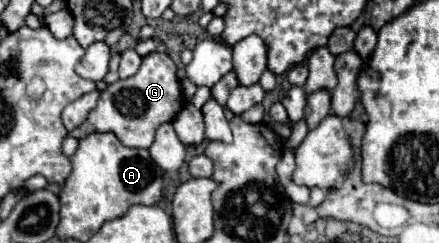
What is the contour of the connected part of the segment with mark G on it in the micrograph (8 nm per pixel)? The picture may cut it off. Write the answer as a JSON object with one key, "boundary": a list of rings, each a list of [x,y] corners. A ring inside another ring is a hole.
{"boundary":[[[150,53],[142,59],[142,67],[136,75],[110,83],[98,99],[98,105],[88,113],[88,119],[72,129],[68,135],[74,139],[86,137],[92,131],[112,131],[126,147],[148,149],[154,141],[158,125],[172,121],[182,109],[184,97],[180,91],[180,79],[176,75],[176,65],[166,53]]]}

